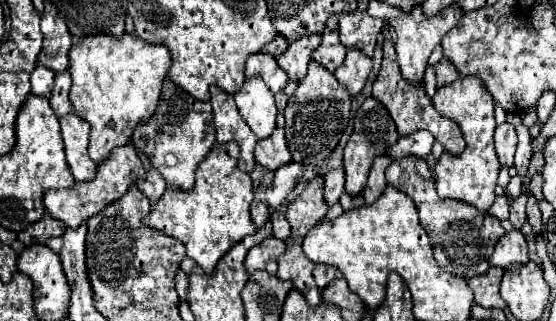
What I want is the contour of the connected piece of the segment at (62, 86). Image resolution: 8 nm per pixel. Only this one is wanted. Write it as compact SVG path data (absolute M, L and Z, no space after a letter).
M64 71L60 75L56 75L56 85L52 89L52 97L50 97L50 107L54 109L54 113L58 117L64 117L68 113L72 113L72 103L68 99L68 93L70 93L70 73Z

